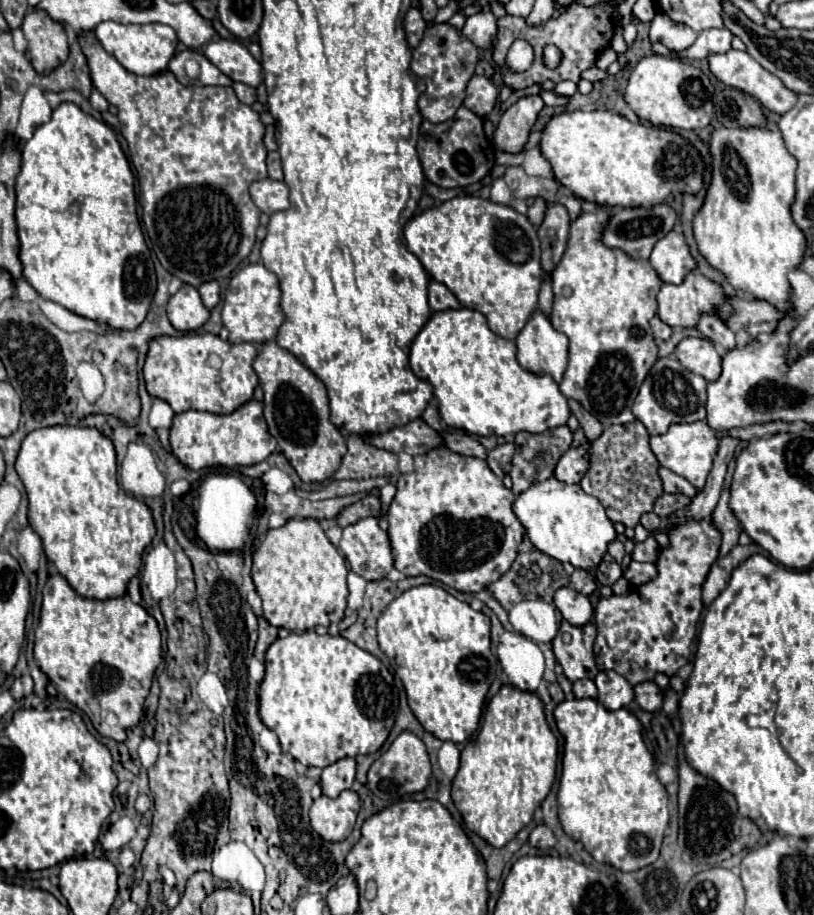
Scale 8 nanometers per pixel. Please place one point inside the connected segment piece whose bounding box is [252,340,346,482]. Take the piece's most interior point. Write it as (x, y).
(296, 409)

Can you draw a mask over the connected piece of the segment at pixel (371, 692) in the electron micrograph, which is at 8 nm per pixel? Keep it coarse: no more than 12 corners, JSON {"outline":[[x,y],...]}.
{"outline":[[315,630],[268,646],[258,696],[282,752],[376,752],[398,710],[376,656]]}

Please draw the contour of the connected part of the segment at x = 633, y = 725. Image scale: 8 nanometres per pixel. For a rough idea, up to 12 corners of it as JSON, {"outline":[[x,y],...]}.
{"outline":[[564,700],[558,816],[596,862],[656,862],[668,794],[626,708]]}

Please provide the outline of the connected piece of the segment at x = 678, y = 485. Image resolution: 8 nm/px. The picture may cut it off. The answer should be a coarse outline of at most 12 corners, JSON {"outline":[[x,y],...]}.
{"outline":[[660,468],[664,492],[694,498],[696,488],[686,478]]}

